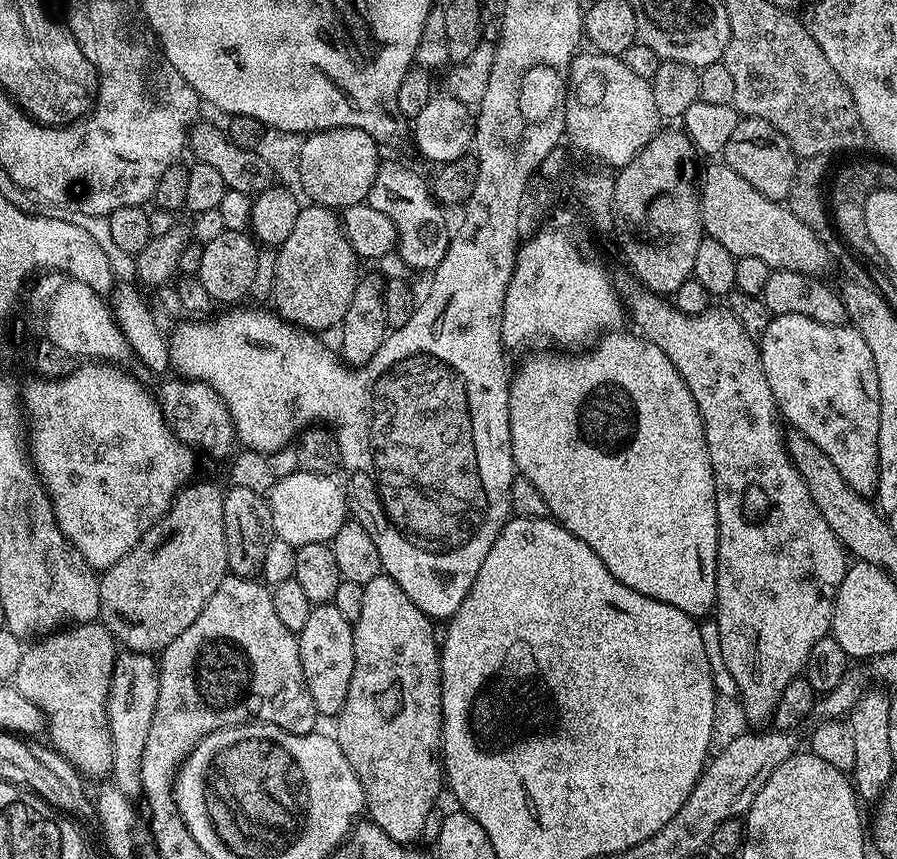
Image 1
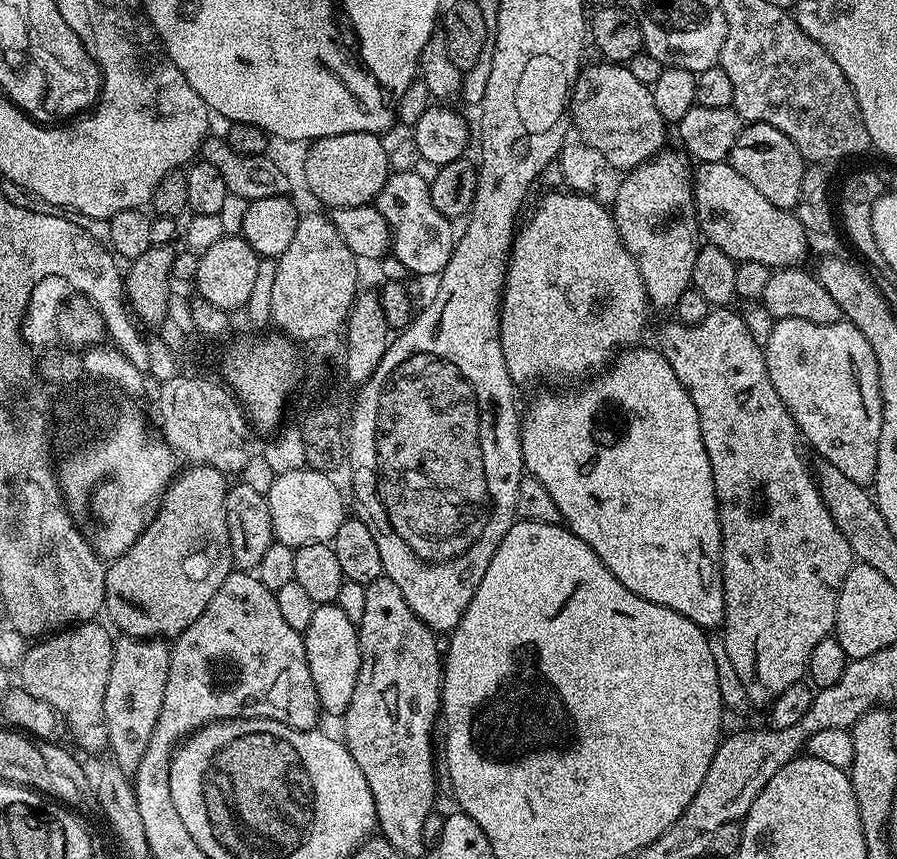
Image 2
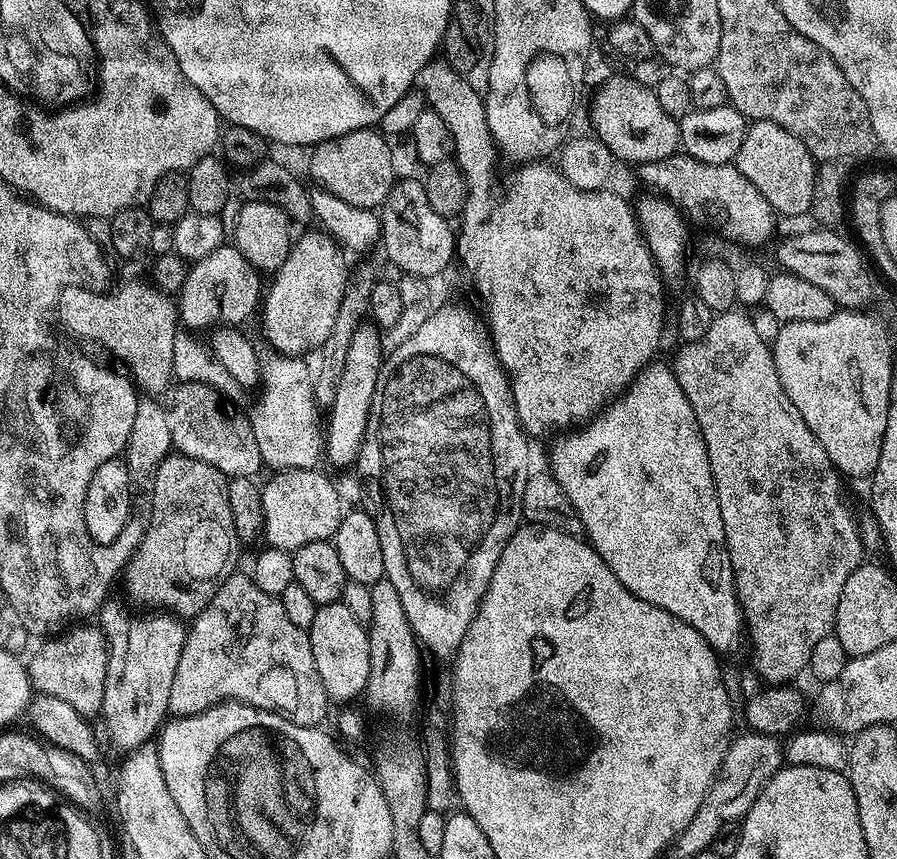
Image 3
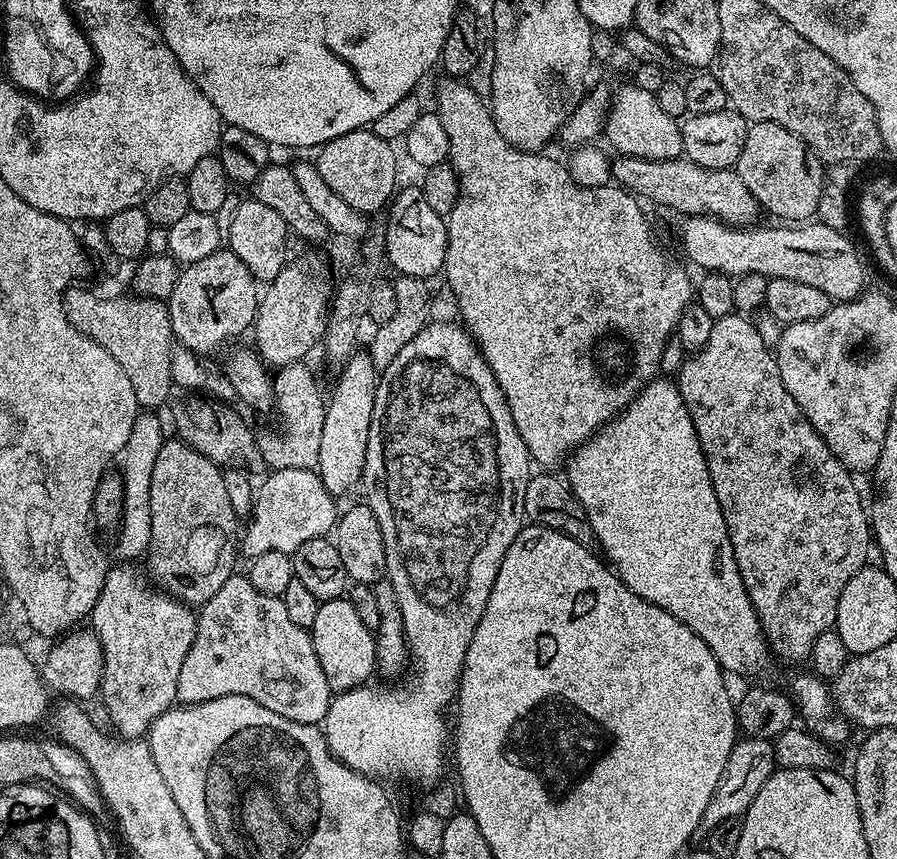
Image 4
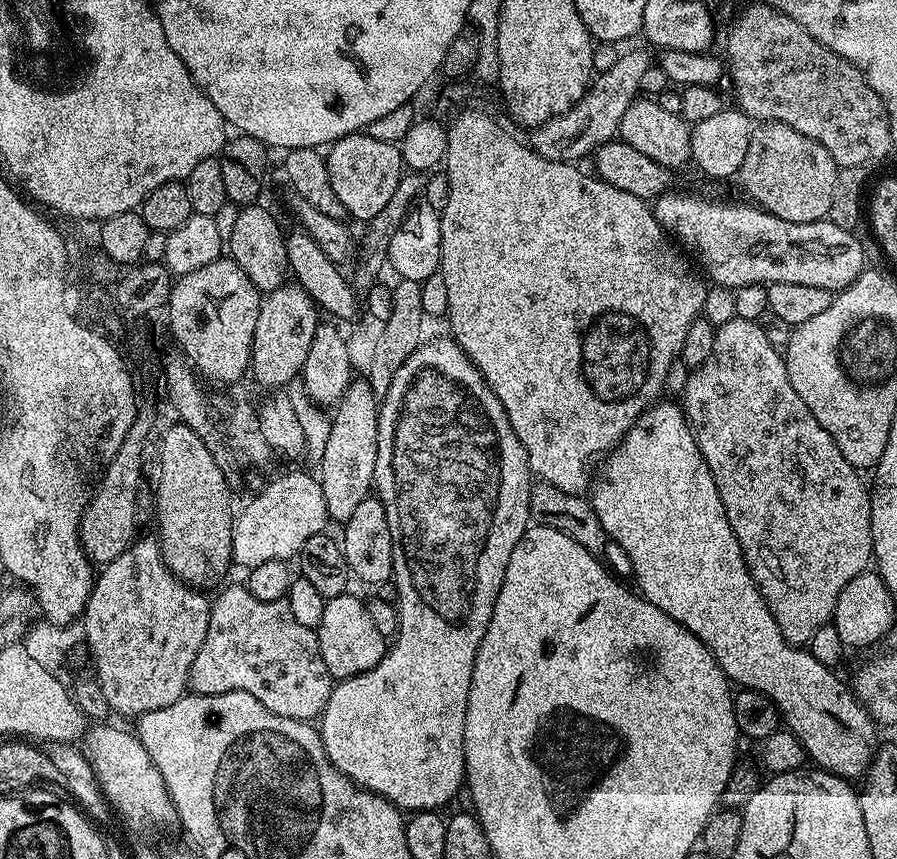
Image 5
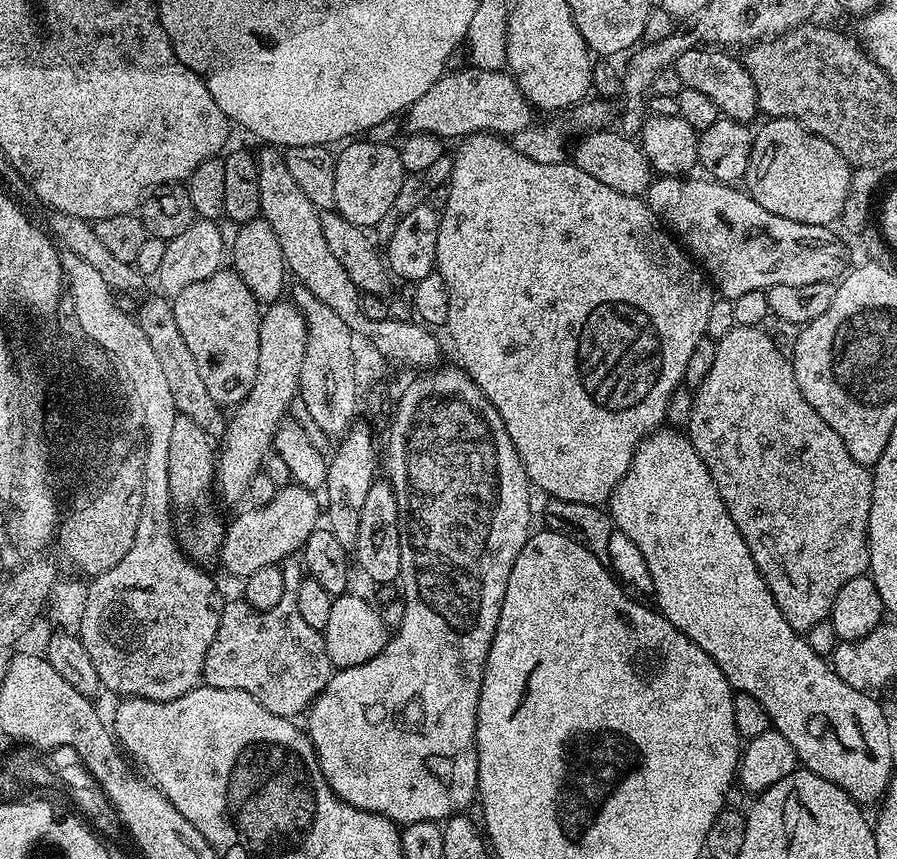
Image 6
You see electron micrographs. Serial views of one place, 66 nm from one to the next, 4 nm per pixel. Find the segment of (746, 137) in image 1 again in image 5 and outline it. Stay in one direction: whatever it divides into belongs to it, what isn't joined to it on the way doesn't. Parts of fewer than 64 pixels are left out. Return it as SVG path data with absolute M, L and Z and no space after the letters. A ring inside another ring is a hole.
M764 122L752 129L746 162L742 162L738 180L744 183L747 199L753 205L786 222L805 224L827 217L837 175L836 163L826 154L826 146L818 146L818 142L785 124Z

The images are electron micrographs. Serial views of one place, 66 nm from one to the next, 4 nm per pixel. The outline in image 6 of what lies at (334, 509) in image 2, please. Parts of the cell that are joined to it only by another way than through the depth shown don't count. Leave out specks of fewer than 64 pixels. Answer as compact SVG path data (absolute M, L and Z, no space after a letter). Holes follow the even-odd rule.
M289 482L277 487L274 492L261 508L242 513L233 524L225 527L218 560L224 563L230 575L243 578L254 574L254 570L262 566L287 561L291 552L299 553L303 549L306 538L310 538L312 531L321 523L322 504L315 491Z

